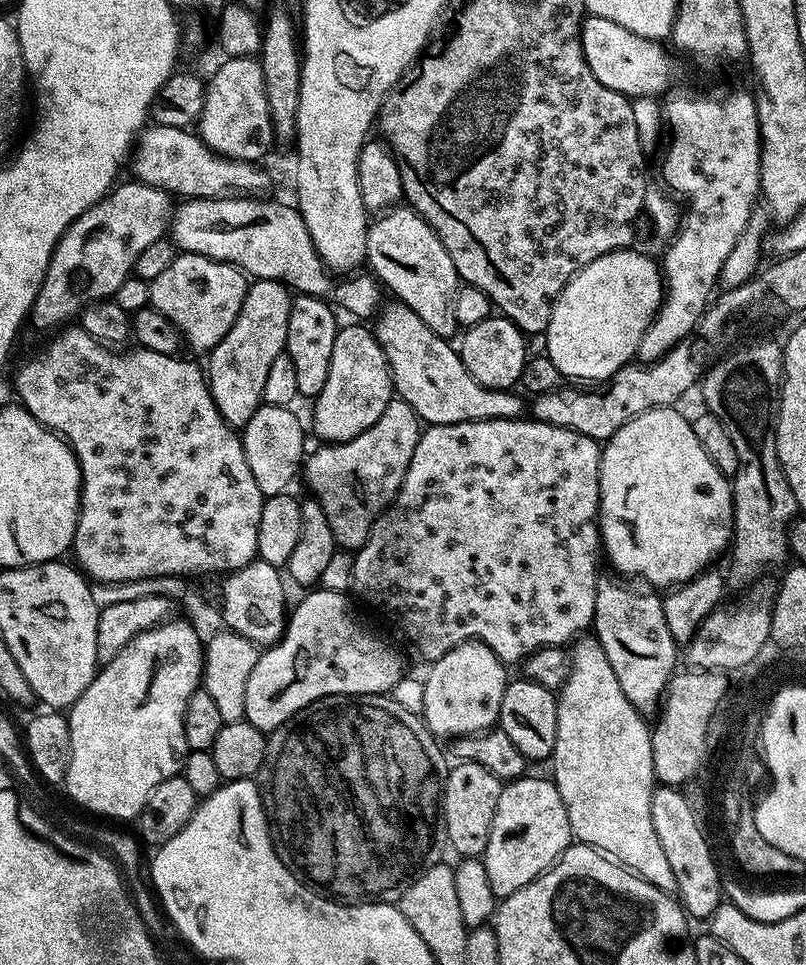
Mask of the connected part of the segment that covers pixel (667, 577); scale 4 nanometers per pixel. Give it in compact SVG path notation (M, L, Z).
M675 407L651 408L634 418L630 418L621 428L603 445L600 454L600 515L598 527L600 529L600 543L602 552L608 555L608 560L613 564L615 571L620 574L631 574L633 577L646 580L653 586L660 584L683 585L701 571L700 568L711 556L716 556L720 551L729 547L732 539L732 486L729 477L724 476L706 450L702 442L698 442L698 434L694 434L692 420L684 417L682 413L675 412Z

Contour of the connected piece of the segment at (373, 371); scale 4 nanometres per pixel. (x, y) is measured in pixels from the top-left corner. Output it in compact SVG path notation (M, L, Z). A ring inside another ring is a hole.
M348 322L345 326L337 327L334 344L330 350L330 362L326 380L322 386L322 390L314 397L316 404L312 408L312 428L321 436L324 442L339 442L341 440L349 440L358 434L362 434L370 426L374 426L374 422L378 422L378 418L382 418L382 414L386 410L386 406L394 398L394 389L392 386L392 372L388 369L386 362L386 354L382 350L382 346L376 340L376 333L371 327L363 328L363 323Z

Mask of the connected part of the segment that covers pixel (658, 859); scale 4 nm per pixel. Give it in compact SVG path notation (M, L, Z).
M584 639L571 645L568 675L558 692L551 779L562 794L573 837L579 843L599 848L654 887L675 893L674 870L666 862L650 818L652 733L642 713L622 694L600 641Z

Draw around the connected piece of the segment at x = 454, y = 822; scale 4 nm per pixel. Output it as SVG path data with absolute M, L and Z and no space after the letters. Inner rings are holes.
M469 760L453 763L448 777L442 780L442 828L460 858L476 858L481 855L490 838L490 826L494 822L494 810L498 806L502 782L486 766Z

